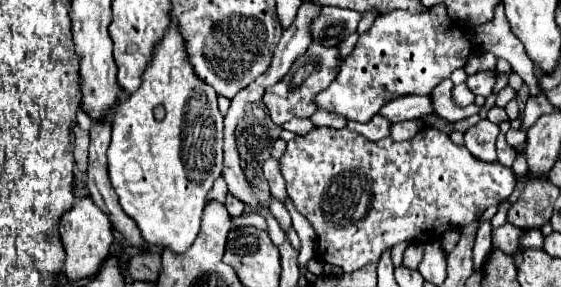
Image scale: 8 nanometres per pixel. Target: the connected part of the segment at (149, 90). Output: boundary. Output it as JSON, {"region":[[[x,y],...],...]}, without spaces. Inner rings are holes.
{"region":[[[176,21],[166,31],[166,37],[156,45],[152,65],[142,75],[142,85],[124,103],[120,103],[118,109],[116,109],[116,115],[112,119],[112,143],[108,147],[108,173],[110,173],[110,183],[112,183],[112,187],[114,187],[116,195],[118,195],[120,207],[124,209],[124,213],[130,219],[134,219],[134,223],[138,225],[140,235],[142,235],[146,245],[160,247],[160,249],[170,249],[172,253],[178,253],[178,255],[186,253],[186,249],[192,247],[192,243],[194,243],[194,239],[198,237],[198,231],[200,231],[200,221],[202,221],[202,211],[204,211],[204,205],[206,205],[206,195],[212,189],[212,183],[222,175],[222,115],[218,111],[214,89],[210,89],[210,85],[206,85],[204,81],[198,81],[198,77],[194,77],[194,71],[190,69],[190,65],[188,65],[188,61],[184,57],[184,41],[182,41],[182,35],[178,33],[178,23]],[[158,105],[162,105],[164,111],[166,111],[164,119],[154,117],[154,109]],[[188,175],[198,175],[198,183],[192,181]]]}

